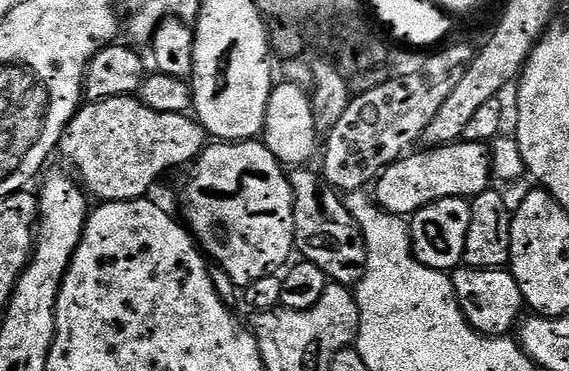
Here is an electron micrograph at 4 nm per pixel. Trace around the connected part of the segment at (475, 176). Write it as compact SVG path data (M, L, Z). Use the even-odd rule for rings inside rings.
M460 141L422 150L394 160L375 180L375 202L389 213L410 217L433 201L445 197L467 199L488 190L487 182L493 179L493 151L488 144Z

